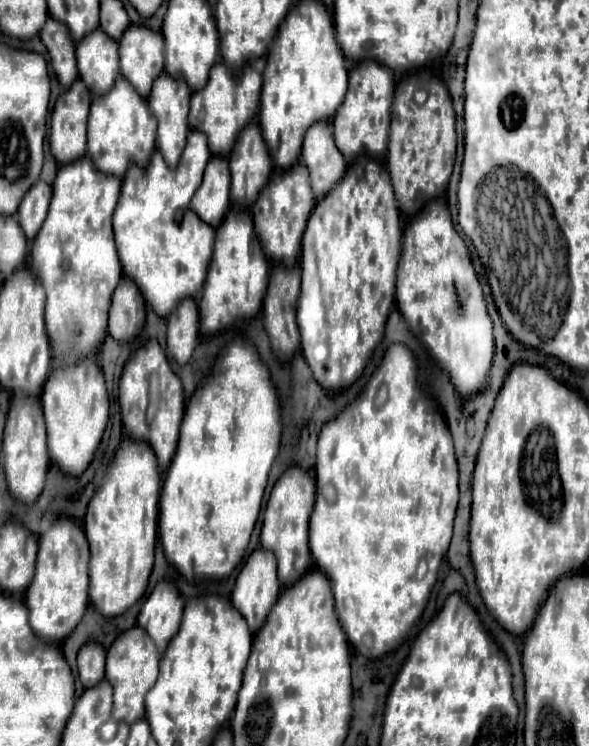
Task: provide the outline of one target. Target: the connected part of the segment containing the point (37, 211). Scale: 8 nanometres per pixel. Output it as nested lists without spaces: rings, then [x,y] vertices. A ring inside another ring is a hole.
[[[39,179],[37,185],[33,185],[33,189],[29,189],[25,199],[21,201],[17,219],[29,239],[33,239],[39,233],[49,211],[49,201],[51,201],[51,185],[47,185],[43,179]]]

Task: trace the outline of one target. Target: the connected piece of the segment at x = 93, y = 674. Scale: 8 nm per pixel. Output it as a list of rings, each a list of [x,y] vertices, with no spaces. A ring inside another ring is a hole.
[[[95,641],[85,643],[77,655],[77,667],[83,687],[97,685],[105,677],[105,649]]]

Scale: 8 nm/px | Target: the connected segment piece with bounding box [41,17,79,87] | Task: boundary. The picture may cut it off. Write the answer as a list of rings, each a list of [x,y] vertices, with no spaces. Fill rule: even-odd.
[[[45,21],[45,29],[41,29],[41,41],[45,43],[49,55],[51,55],[51,65],[61,81],[63,87],[69,87],[77,79],[77,59],[75,59],[75,45],[73,39],[69,37],[69,29],[61,25],[61,21]]]

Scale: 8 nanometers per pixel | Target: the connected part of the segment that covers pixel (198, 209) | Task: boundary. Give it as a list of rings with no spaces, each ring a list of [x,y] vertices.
[[[211,157],[203,183],[191,201],[191,209],[209,225],[217,227],[229,211],[229,161],[225,157]]]

